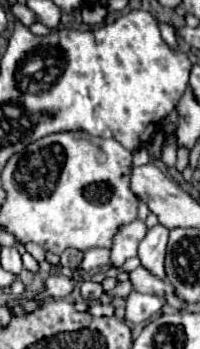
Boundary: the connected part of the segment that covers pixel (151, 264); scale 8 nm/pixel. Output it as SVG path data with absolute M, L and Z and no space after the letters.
M158 223L148 231L148 235L142 239L138 247L138 257L142 265L148 271L152 271L156 277L164 277L164 257L166 257L168 233L170 231Z

